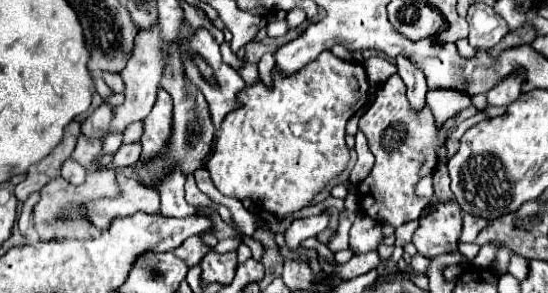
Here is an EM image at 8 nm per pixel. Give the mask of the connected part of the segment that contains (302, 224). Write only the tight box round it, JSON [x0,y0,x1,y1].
[285,210,329,248]

